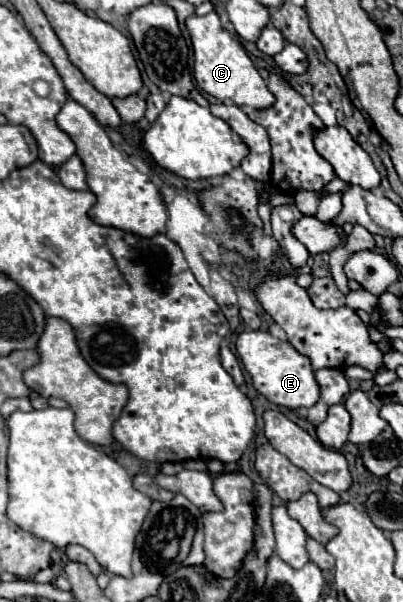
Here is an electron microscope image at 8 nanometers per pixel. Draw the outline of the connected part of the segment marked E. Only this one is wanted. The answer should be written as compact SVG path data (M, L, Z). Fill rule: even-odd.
M245 330L237 338L237 356L251 374L253 386L273 404L285 408L311 408L319 398L319 386L309 358L297 352L289 342L279 342L269 332Z

